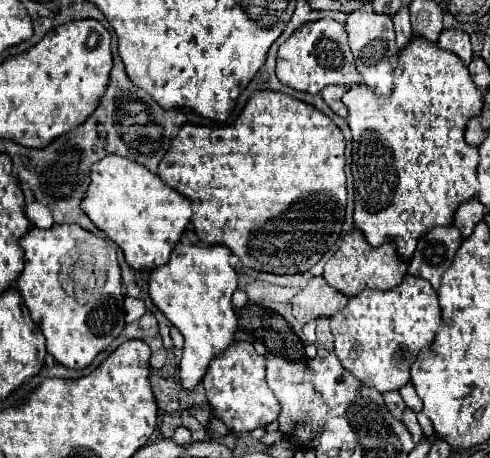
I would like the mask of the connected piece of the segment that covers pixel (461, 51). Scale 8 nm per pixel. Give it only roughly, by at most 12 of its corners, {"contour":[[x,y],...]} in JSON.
{"contour":[[443,29],[439,49],[455,53],[465,65],[473,59],[469,35]]}

